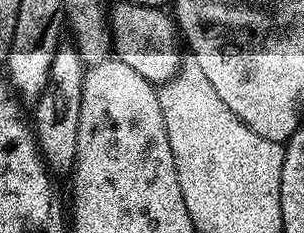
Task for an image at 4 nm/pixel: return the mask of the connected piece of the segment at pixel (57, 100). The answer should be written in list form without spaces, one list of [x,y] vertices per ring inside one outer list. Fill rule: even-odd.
[[[63,44],[52,59],[52,71],[42,96],[33,106],[32,128],[38,138],[38,148],[51,174],[69,174],[76,159],[76,135],[80,131],[80,99],[84,95],[84,75],[88,66],[83,63],[73,44]]]

